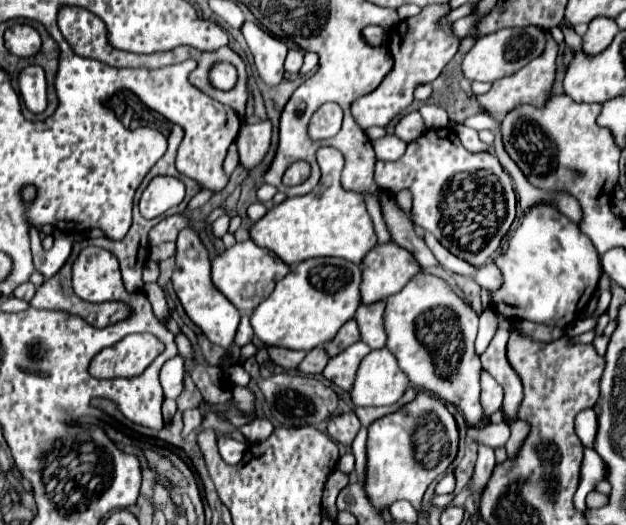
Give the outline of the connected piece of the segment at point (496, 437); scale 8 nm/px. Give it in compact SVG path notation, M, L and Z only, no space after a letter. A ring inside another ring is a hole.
M489 423L487 427L483 429L467 429L467 437L473 439L477 445L485 445L485 447L491 447L491 449L497 449L497 447L505 447L507 439L509 439L509 425L505 423Z

